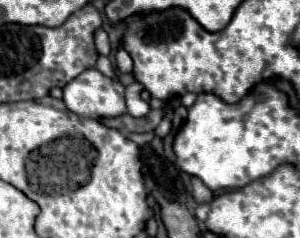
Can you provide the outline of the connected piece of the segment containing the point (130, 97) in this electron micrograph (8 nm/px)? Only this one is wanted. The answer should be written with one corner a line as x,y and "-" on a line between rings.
134,82
132,86
126,88
126,108
128,108
128,114
136,116
136,118
142,118
150,112
148,102
140,98
140,90
142,90
142,84
138,84
138,82

